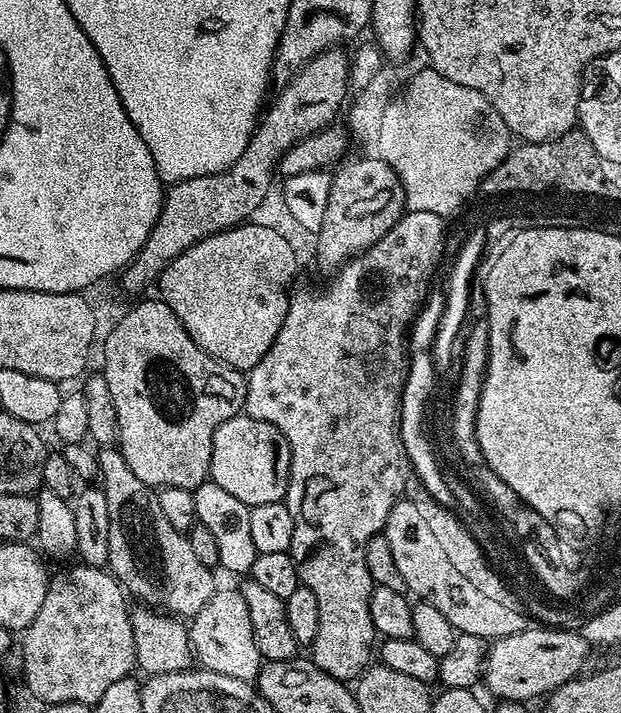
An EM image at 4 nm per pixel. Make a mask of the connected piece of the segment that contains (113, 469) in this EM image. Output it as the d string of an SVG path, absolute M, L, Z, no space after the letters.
M104 446L97 451L100 461L98 473L99 483L102 485L106 496L107 509L109 510L109 558L107 567L113 576L129 593L137 596L139 603L163 610L177 618L191 618L202 610L202 606L210 600L218 587L213 569L202 566L194 555L185 533L174 530L170 521L162 514L162 506L158 506L158 495L149 488L142 478L134 475L134 470L126 466L126 458L122 458L119 449L114 446Z

